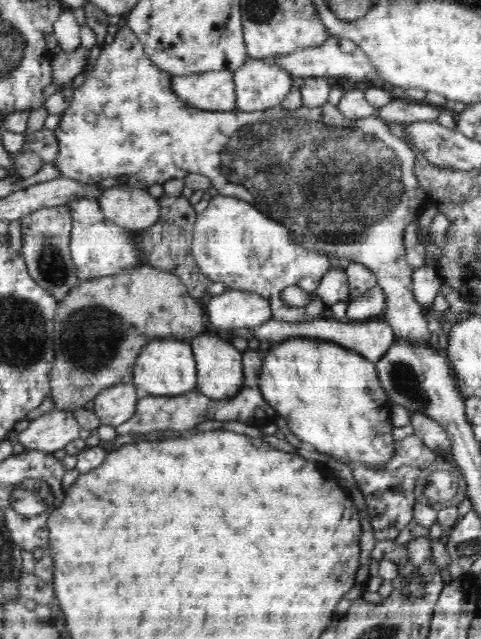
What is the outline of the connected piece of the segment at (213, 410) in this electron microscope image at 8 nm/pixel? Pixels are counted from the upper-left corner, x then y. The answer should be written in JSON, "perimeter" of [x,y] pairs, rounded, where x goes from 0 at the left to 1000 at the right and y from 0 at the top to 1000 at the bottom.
{"perimeter":[[[514,546],[503,551],[505,567],[505,603],[497,607],[493,618],[482,623],[449,626],[422,618],[410,609],[378,615],[370,620],[306,620],[295,618],[287,628],[281,649],[268,659],[247,667],[241,674],[245,681],[293,679],[304,681],[318,674],[364,674],[385,678],[397,668],[422,662],[422,659],[497,659],[528,670],[547,671],[555,662],[572,662],[582,649],[547,624],[538,609],[538,579],[549,560],[547,551]]]}

